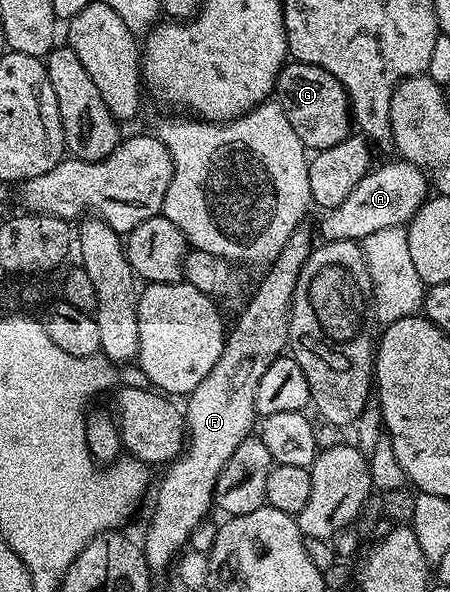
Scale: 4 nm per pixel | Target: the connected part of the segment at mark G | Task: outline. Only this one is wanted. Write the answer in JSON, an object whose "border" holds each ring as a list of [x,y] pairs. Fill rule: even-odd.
{"border":[[[294,60],[288,61],[279,74],[277,101],[285,116],[289,116],[293,132],[297,132],[308,151],[318,152],[333,148],[333,144],[341,144],[352,133],[351,99],[337,80],[337,76],[325,72],[325,68]]]}

